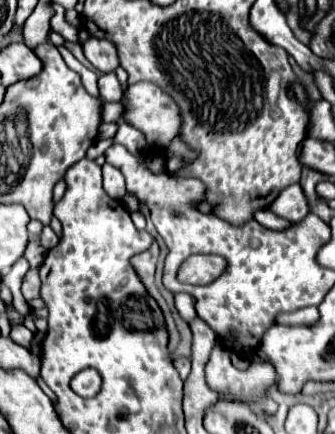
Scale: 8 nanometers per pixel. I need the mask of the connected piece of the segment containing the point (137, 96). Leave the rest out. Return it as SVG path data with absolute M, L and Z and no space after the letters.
M137 82L133 86L127 88L127 94L123 96L123 104L125 104L125 114L123 114L123 120L131 122L135 128L139 128L145 138L147 138L147 144L149 146L155 146L155 148L165 148L171 144L173 138L179 136L179 130L181 130L181 108L179 104L169 96L165 94L157 84L153 82Z

